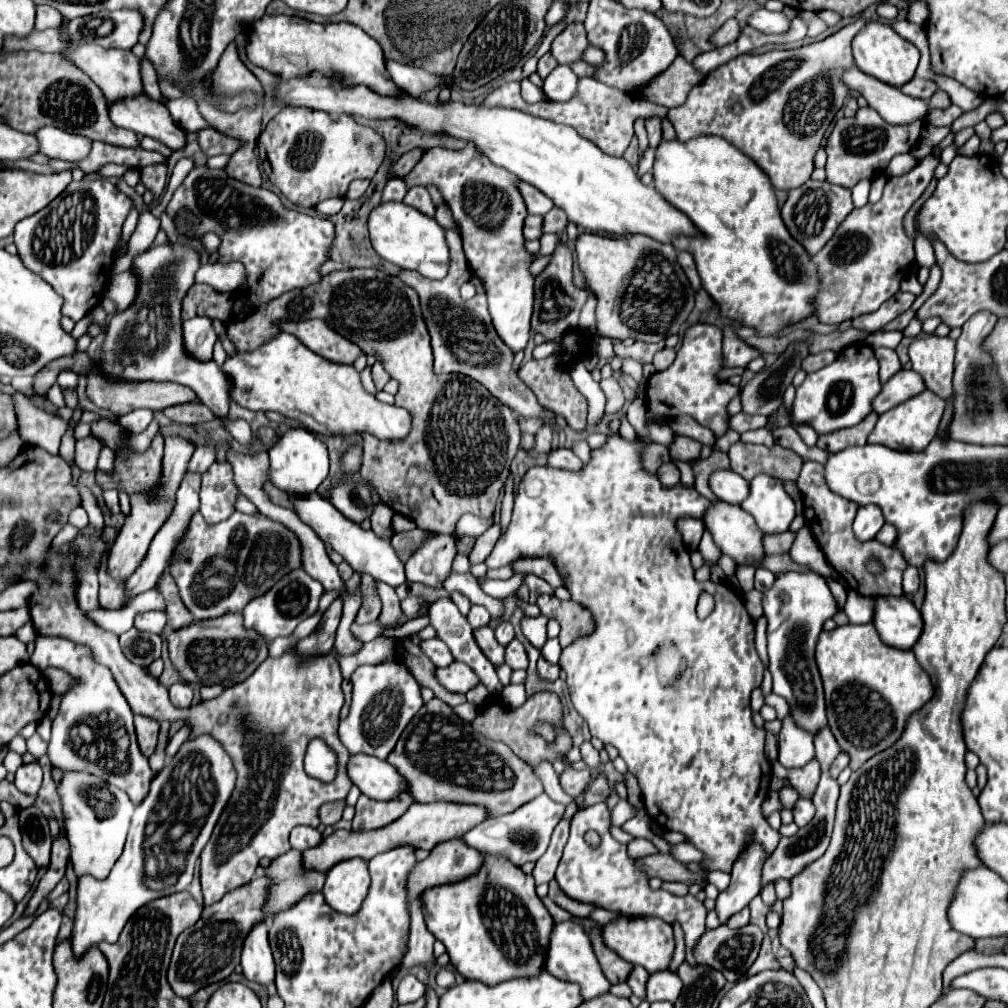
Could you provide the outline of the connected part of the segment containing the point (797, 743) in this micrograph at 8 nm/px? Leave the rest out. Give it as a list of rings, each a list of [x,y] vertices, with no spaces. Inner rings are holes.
[[[787,714],[779,732],[779,762],[787,768],[795,768],[807,764],[811,758],[815,758],[813,734],[799,728],[791,720],[791,714]]]

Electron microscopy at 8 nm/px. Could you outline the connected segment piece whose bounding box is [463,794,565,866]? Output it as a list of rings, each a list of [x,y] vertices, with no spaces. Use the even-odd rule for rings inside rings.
[[[541,794],[511,814],[503,814],[503,816],[485,820],[483,824],[479,824],[471,832],[467,832],[467,836],[463,840],[471,848],[477,848],[479,852],[495,852],[495,854],[511,860],[513,864],[521,866],[529,860],[535,862],[545,854],[545,850],[549,846],[551,832],[563,818],[563,812],[565,812],[563,804],[551,800],[547,794]]]

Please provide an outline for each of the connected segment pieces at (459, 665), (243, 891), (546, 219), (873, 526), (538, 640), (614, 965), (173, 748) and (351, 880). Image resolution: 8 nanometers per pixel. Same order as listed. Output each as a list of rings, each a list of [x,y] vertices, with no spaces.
[[[453,662],[447,668],[437,668],[437,680],[449,692],[457,692],[457,694],[467,694],[471,688],[479,684],[479,678],[475,676],[475,672],[463,662]]]
[[[261,876],[253,878],[243,888],[231,890],[217,904],[205,906],[201,920],[179,936],[169,966],[169,984],[181,998],[191,998],[199,988],[221,982],[235,970],[235,966],[239,964],[241,946],[247,936],[247,930],[251,930],[259,920],[263,920],[261,908],[265,904],[263,900],[267,896],[269,884],[271,880],[265,880]]]
[[[551,208],[547,216],[543,216],[543,234],[547,232],[557,232],[561,234],[567,226],[567,216],[561,208]]]
[[[875,504],[871,506],[861,506],[857,510],[857,516],[855,516],[855,522],[853,522],[853,534],[857,540],[865,542],[865,540],[871,540],[875,538],[875,534],[879,532],[879,528],[885,524],[883,520],[883,514],[879,512],[879,508],[875,508]]]
[[[543,614],[537,618],[523,616],[521,618],[521,632],[535,648],[541,650],[543,644],[547,642],[547,618]]]
[[[595,926],[591,930],[591,942],[593,942],[593,950],[595,950],[595,956],[599,960],[599,966],[605,974],[605,978],[611,982],[611,984],[617,984],[617,982],[627,982],[633,966],[627,964],[623,958],[619,958],[615,952],[611,952],[607,946],[601,944],[601,932],[599,932],[599,926]]]
[[[183,726],[173,738],[169,739],[168,745],[166,747],[166,755],[168,757],[173,757],[179,750],[180,746],[187,740],[189,736],[189,726]]]
[[[345,860],[327,872],[323,896],[341,914],[357,914],[369,892],[369,870],[365,860]]]

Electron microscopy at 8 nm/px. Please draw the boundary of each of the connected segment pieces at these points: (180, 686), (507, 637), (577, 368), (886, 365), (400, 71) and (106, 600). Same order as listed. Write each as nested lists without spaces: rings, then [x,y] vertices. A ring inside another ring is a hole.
[[[177,682],[169,688],[169,698],[171,702],[177,706],[177,708],[187,708],[191,706],[191,700],[193,700],[193,690],[189,688],[189,684],[185,682]]]
[[[507,620],[499,622],[499,626],[495,628],[495,638],[497,638],[497,642],[501,646],[507,646],[513,640],[513,626],[511,626],[511,622],[507,622]]]
[[[575,362],[570,366],[570,376],[577,387],[577,390],[587,400],[587,424],[597,426],[603,416],[605,416],[605,394],[601,390],[599,383],[593,380],[591,373],[583,362]]]
[[[877,348],[875,354],[879,360],[879,380],[881,384],[885,384],[891,376],[895,376],[901,370],[901,362],[895,350],[889,350],[889,348]]]
[[[385,60],[385,68],[389,72],[389,78],[407,92],[413,92],[413,96],[421,96],[427,88],[433,88],[441,84],[441,76],[431,76],[429,72],[423,72],[423,68],[415,68],[409,64],[399,64],[395,60]]]
[[[103,560],[103,566],[99,570],[99,602],[103,608],[119,608],[123,604],[123,586],[125,582],[111,580],[107,576],[107,560]]]

